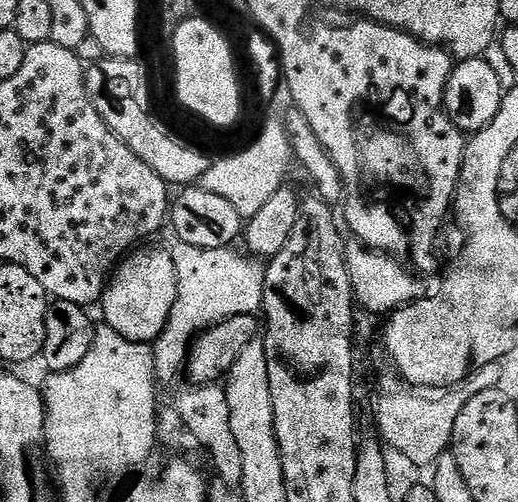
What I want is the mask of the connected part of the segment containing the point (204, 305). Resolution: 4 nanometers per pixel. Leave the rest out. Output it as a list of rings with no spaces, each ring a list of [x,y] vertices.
[[[178,239],[172,240],[172,242],[172,245],[169,245],[169,252],[175,268],[175,302],[173,303],[173,311],[169,311],[169,319],[165,323],[161,335],[153,342],[155,375],[160,382],[175,381],[182,373],[184,376],[192,344],[195,338],[206,329],[222,321],[228,321],[230,317],[255,315],[262,310],[265,275],[267,274],[267,265],[262,260],[243,251],[238,253],[238,248],[206,249],[205,247],[193,247]]]

